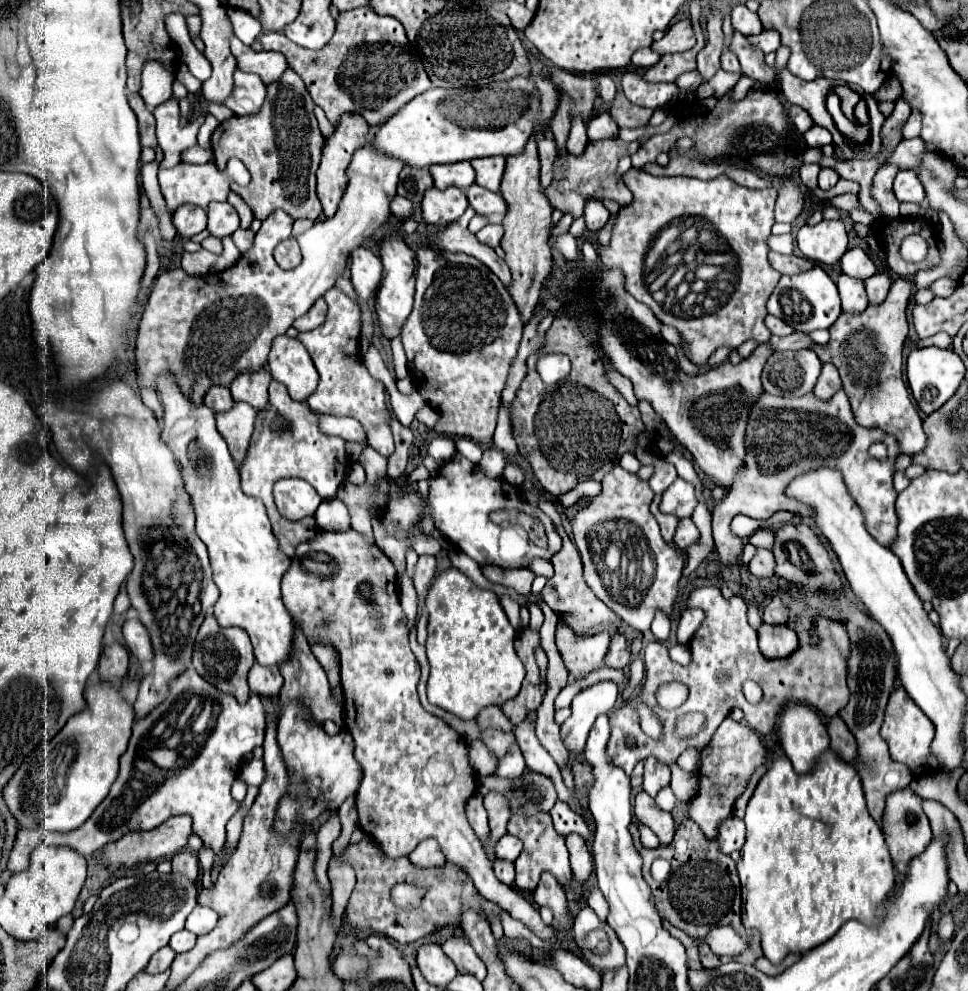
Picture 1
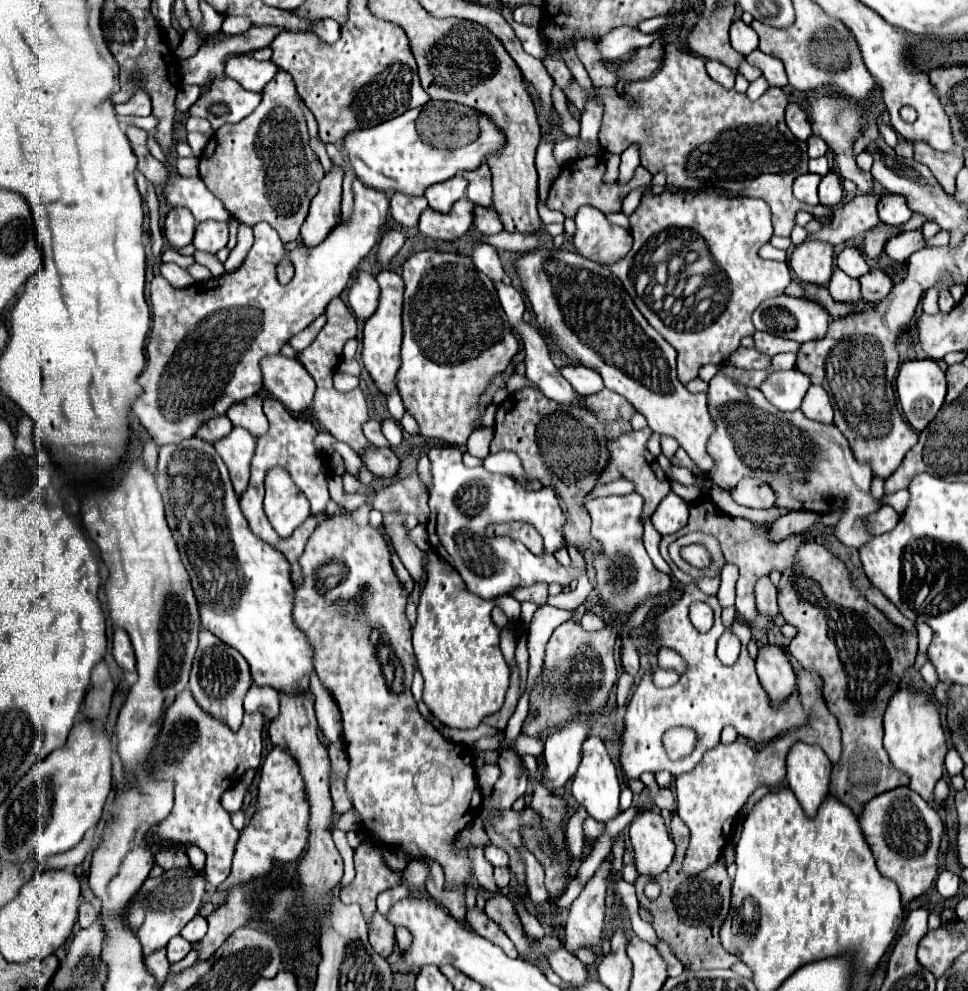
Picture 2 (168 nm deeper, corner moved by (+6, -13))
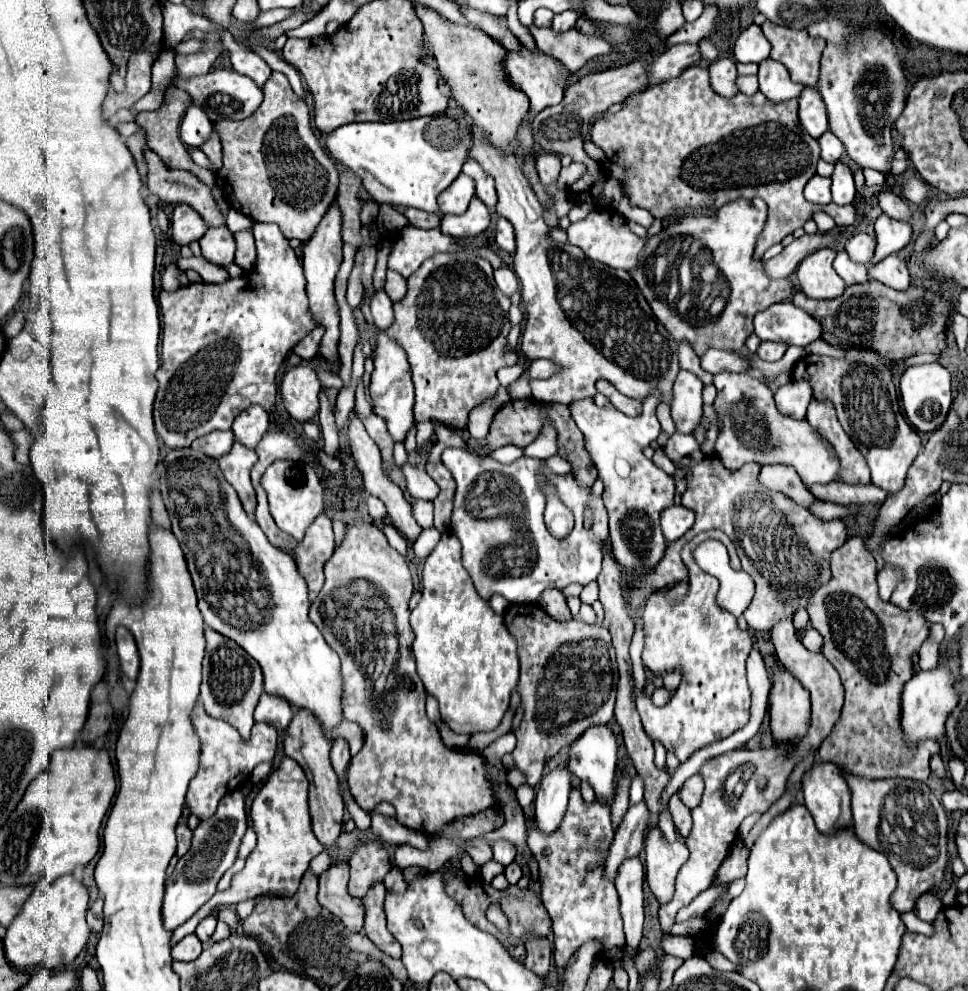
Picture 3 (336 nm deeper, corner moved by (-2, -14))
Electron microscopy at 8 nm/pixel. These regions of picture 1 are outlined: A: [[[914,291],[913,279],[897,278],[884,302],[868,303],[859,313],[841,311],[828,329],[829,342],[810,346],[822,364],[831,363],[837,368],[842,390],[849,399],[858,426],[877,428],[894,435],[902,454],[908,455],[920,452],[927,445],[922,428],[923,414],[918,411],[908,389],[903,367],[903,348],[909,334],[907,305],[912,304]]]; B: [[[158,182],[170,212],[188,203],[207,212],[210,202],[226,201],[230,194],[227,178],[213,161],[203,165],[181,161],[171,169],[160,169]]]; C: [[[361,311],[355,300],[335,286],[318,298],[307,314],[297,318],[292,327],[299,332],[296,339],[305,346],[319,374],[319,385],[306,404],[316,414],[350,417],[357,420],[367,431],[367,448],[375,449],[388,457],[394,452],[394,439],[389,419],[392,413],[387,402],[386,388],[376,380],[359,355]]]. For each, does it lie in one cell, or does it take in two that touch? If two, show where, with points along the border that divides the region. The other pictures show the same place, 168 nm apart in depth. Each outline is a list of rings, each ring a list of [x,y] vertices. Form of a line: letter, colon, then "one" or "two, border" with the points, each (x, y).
A: one
B: one
C: two, border (322, 296), (327, 304), (324, 320), (316, 327), (299, 333)

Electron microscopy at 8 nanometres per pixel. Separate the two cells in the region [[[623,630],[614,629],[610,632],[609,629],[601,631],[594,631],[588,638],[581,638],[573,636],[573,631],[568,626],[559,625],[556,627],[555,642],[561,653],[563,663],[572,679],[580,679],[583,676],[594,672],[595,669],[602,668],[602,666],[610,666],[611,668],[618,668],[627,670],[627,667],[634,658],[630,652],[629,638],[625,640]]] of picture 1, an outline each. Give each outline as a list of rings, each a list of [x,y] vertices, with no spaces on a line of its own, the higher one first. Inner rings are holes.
[[[568,626],[556,627],[555,642],[572,679],[580,679],[604,666],[609,651],[610,630],[594,631],[588,638],[573,636]]]
[[[614,629],[610,633],[611,639],[609,644],[609,651],[605,655],[605,666],[610,666],[611,668],[618,668],[627,670],[627,667],[634,658],[630,652],[629,638],[625,640],[623,636],[623,630]]]

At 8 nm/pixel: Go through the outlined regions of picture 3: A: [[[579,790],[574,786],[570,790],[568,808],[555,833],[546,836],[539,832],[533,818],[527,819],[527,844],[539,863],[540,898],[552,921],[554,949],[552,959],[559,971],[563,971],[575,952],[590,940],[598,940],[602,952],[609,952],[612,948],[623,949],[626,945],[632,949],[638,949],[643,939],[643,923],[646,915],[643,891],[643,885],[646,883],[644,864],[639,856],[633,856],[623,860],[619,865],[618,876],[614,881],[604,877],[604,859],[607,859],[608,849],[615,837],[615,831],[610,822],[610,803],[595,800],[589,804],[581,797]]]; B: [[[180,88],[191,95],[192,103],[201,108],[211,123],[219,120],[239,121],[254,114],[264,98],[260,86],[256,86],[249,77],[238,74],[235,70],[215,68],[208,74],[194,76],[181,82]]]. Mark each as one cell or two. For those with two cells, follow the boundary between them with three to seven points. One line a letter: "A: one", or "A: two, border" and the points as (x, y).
A: two, border (614, 881), (615, 890), (619, 898), (619, 911), (623, 922), (626, 944)
B: one

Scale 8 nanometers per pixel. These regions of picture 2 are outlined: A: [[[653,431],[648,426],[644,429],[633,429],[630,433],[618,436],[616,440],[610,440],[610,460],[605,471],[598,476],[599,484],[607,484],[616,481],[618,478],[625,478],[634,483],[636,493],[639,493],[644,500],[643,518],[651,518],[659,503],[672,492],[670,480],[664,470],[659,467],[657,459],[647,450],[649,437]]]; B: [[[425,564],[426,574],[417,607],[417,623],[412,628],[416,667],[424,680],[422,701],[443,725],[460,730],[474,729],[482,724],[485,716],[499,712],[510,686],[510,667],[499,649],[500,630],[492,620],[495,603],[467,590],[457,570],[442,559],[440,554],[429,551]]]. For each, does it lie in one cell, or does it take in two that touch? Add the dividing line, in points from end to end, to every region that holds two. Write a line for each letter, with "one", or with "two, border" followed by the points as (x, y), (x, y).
A: one
B: one

